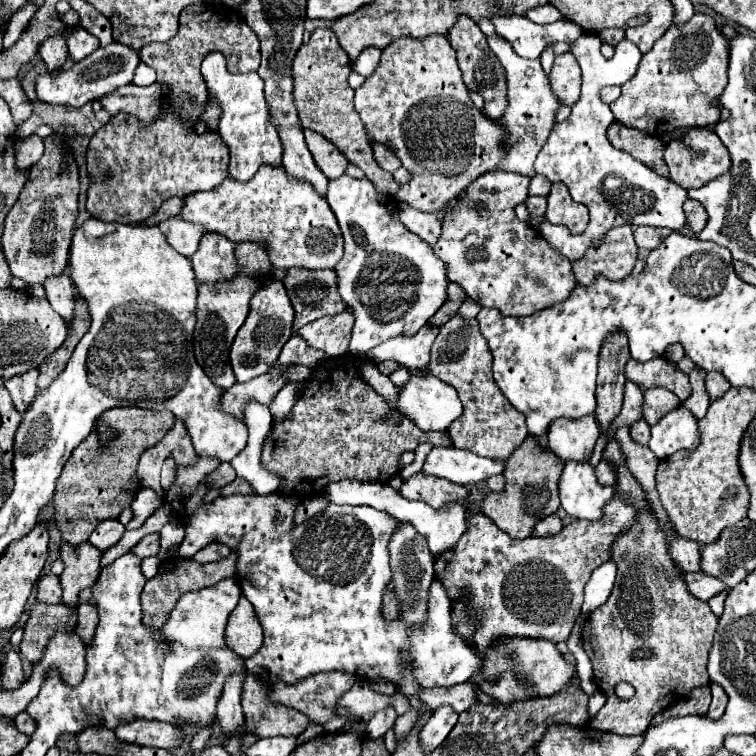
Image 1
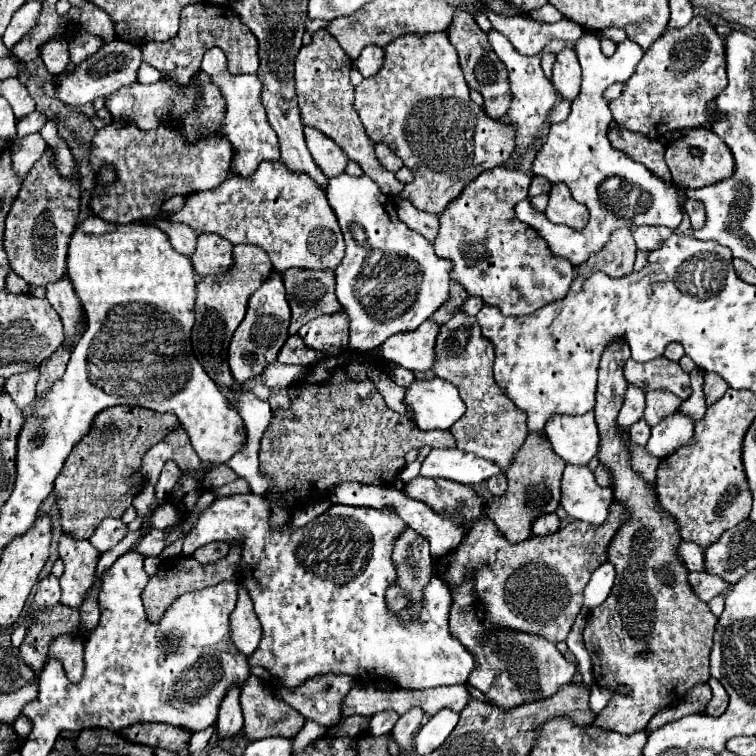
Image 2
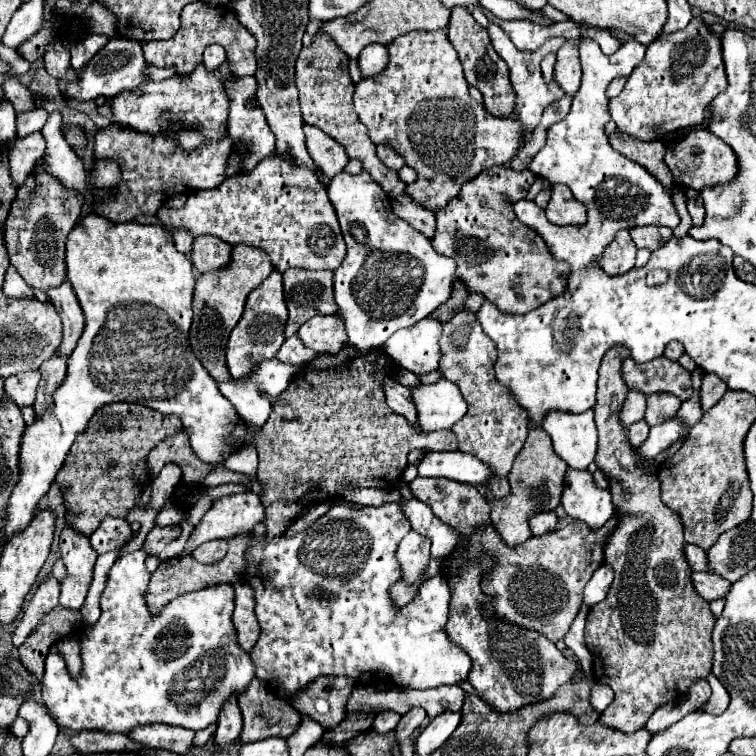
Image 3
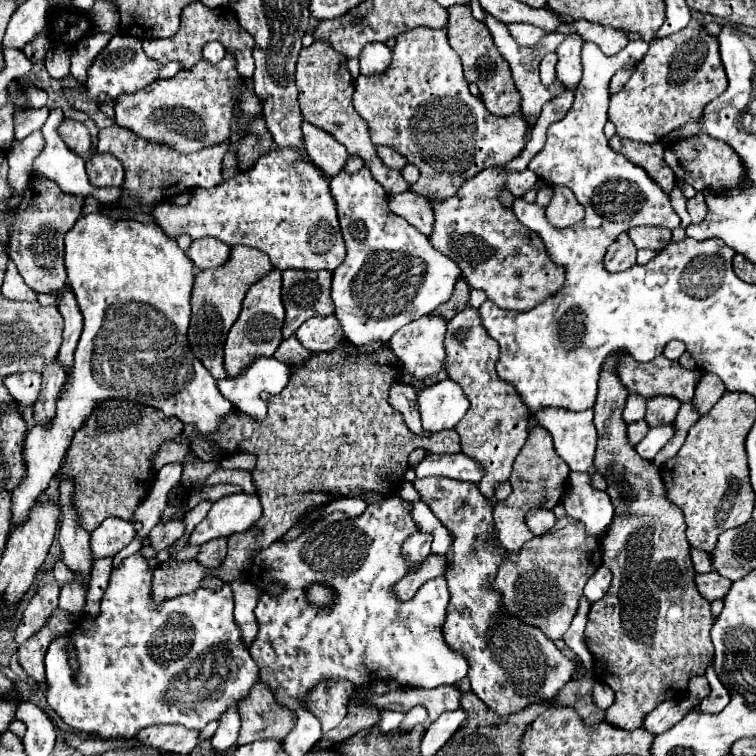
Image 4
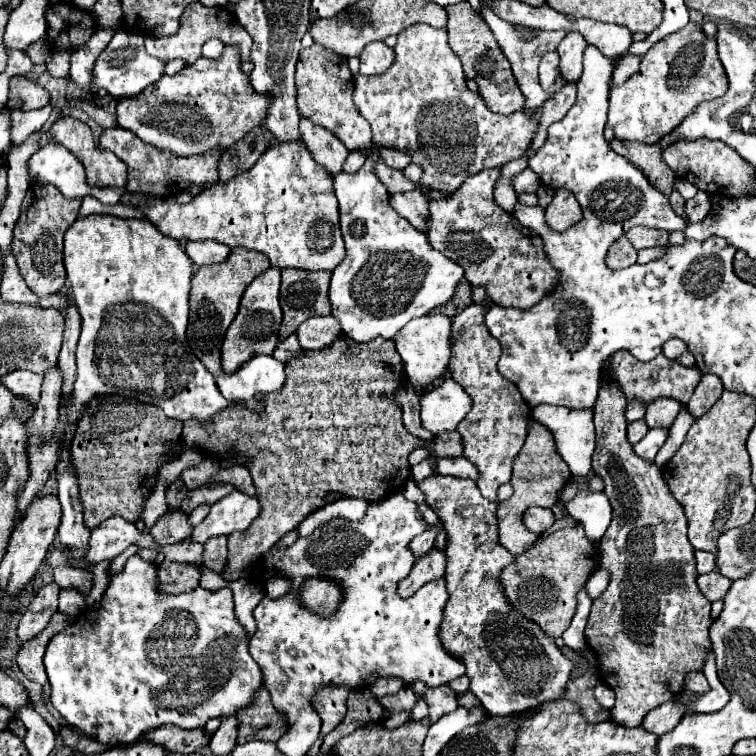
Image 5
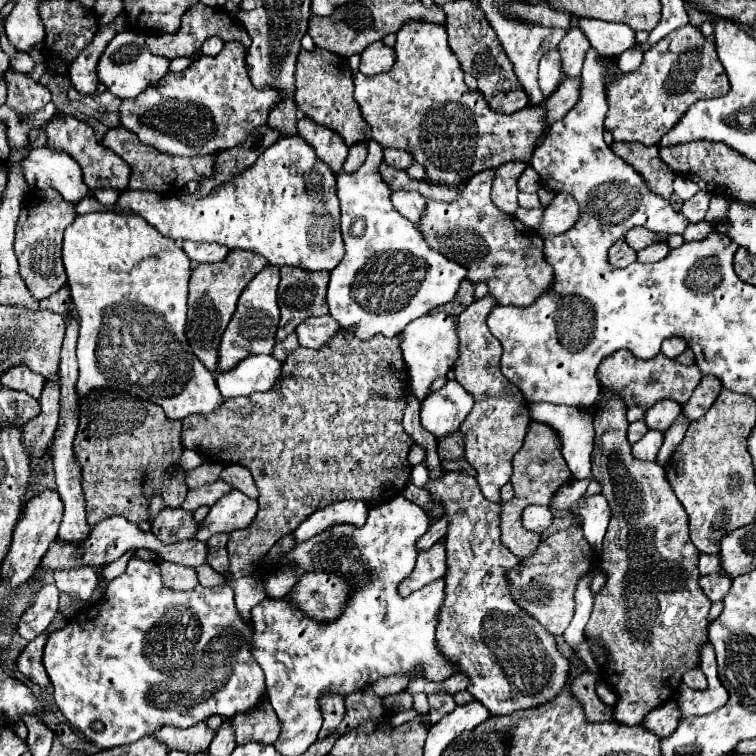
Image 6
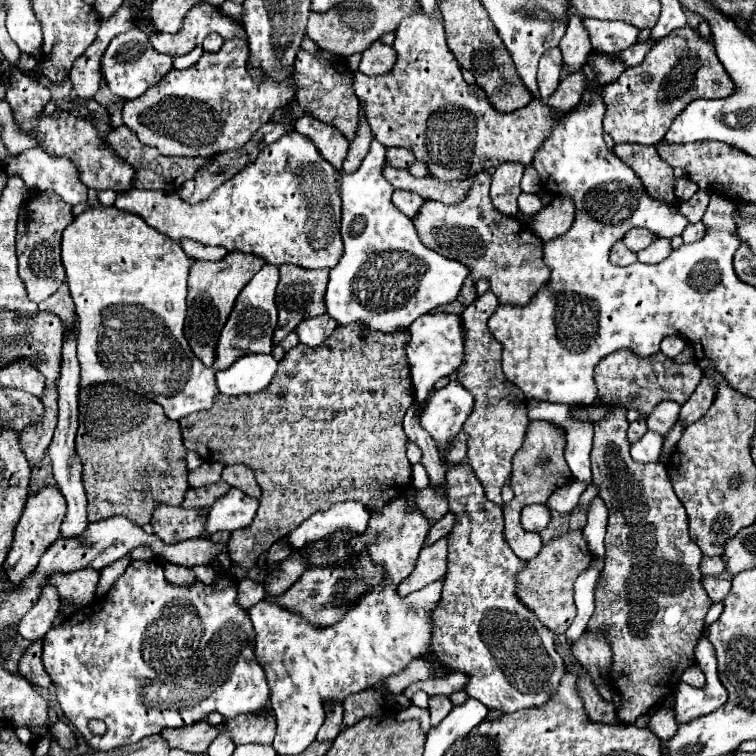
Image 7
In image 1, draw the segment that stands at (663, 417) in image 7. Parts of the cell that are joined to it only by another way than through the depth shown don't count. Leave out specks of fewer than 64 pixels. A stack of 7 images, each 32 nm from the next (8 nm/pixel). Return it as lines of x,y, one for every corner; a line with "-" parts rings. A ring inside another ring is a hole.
650,388
644,392
644,408
642,418
648,424
658,424
660,416
670,412
672,408
678,408
680,400
676,400
676,394
672,394
666,388

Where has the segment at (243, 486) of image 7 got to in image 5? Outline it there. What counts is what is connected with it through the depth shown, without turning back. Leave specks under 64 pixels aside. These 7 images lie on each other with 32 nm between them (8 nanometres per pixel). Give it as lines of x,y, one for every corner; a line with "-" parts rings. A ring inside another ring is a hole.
232,466
232,468
222,468
212,482
228,482
234,484
240,492
244,492
246,496
256,496
256,488
252,482
252,476
248,472
246,466

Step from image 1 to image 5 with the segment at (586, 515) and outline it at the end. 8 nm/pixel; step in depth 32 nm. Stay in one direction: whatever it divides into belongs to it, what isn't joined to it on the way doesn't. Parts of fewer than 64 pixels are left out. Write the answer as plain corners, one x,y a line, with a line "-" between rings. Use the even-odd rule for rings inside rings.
582,490
566,506
566,510
572,518
576,518
584,526
584,532
586,532
588,540
598,546
606,528
608,528
608,524
610,524
610,518
612,518
612,508
610,508
610,502
608,502
606,494
604,492

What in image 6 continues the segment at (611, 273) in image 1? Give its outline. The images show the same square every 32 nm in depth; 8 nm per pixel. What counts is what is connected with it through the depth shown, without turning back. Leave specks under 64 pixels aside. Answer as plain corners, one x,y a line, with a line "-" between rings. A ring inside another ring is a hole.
620,238
620,240
610,248
608,258
610,258
610,264
612,264
612,266
616,266
616,268
624,268
624,266
636,262
636,252
634,252
634,250

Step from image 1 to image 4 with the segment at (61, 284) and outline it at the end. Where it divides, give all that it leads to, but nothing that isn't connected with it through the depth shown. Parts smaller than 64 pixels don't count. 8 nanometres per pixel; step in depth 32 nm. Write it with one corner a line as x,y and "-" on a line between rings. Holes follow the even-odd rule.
64,286
62,290
56,292
56,296
60,296
60,314
64,318
64,342
60,346
60,354
58,360
66,370
66,376
72,374
72,356
74,356
74,348
78,344
80,332
82,332
82,314
80,308
74,300
74,294

